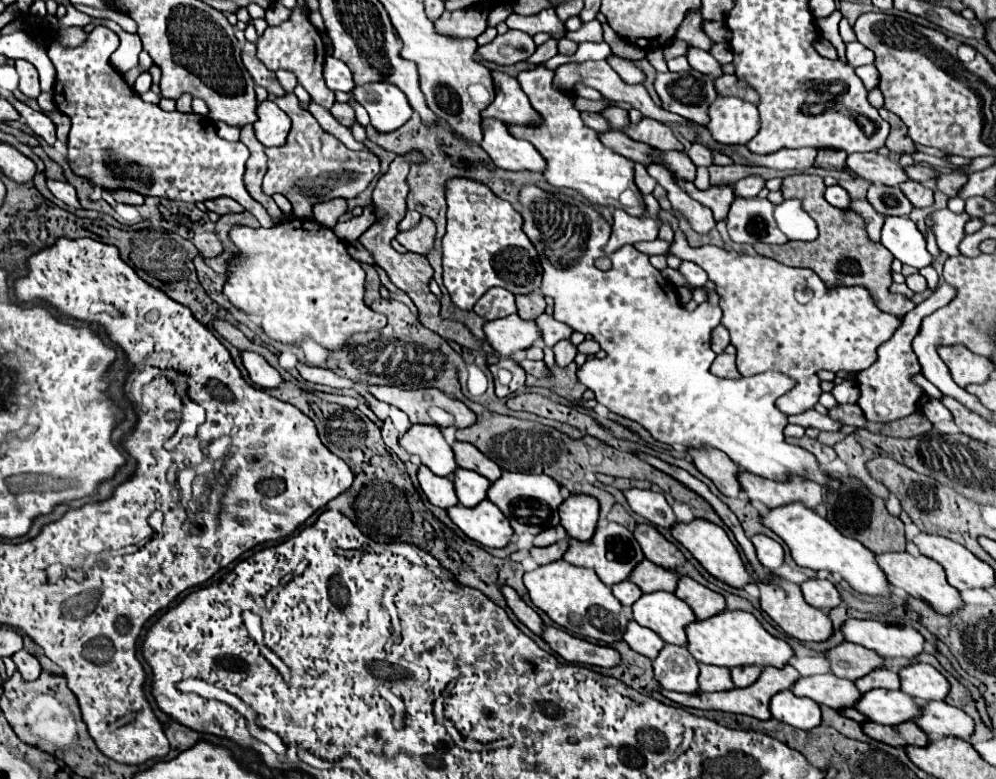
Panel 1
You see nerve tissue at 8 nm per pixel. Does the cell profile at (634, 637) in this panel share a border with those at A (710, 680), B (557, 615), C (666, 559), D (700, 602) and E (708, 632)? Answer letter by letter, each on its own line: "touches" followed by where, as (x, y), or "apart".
A: apart
B: touches (625, 629)
C: apart
D: apart
E: apart

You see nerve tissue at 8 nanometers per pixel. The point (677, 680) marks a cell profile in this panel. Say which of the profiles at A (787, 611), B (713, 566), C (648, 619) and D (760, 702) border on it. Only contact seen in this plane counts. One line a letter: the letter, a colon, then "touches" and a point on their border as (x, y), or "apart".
A: apart
B: apart
C: touches (675, 644)
D: touches (677, 691)

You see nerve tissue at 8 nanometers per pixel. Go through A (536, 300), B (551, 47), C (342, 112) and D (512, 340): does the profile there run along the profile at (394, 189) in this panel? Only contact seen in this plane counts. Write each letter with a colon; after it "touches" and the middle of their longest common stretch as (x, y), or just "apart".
A: apart
B: apart
C: apart
D: touches (490, 345)

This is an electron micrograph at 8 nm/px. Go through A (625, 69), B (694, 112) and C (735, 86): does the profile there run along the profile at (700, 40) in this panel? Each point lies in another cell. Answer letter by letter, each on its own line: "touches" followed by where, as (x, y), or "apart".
A: apart
B: apart
C: apart

